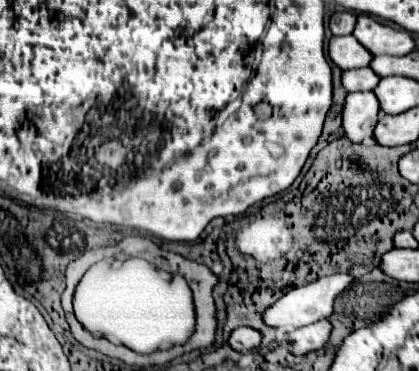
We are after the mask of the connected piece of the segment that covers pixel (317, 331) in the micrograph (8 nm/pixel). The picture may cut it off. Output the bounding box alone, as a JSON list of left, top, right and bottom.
[288,320,332,354]

